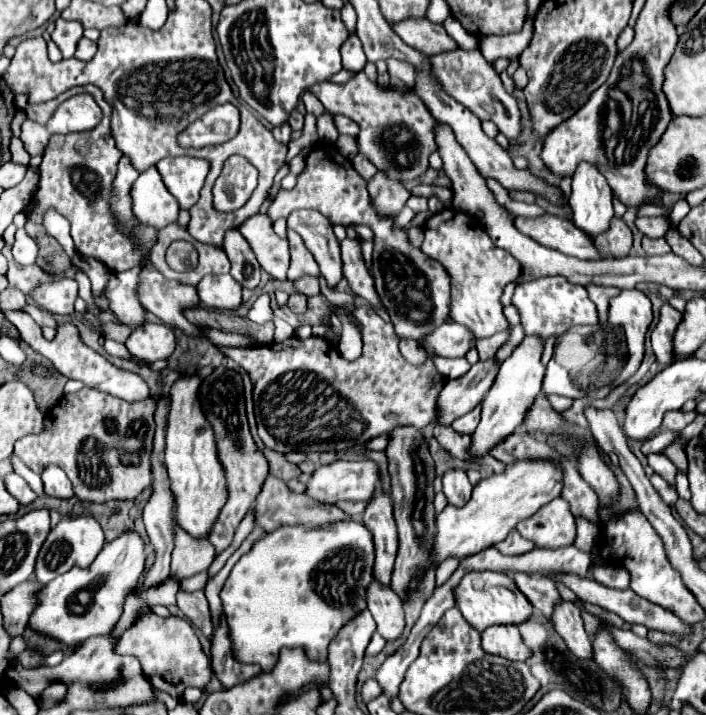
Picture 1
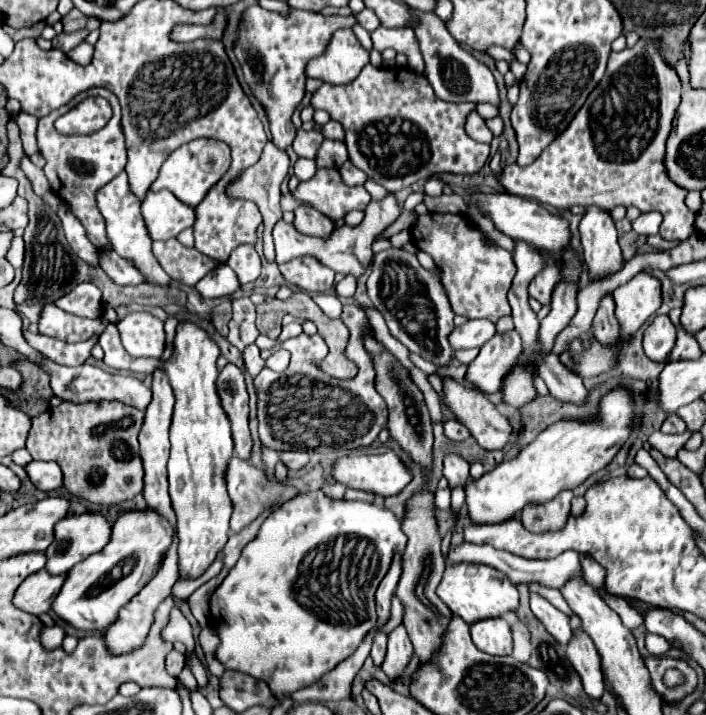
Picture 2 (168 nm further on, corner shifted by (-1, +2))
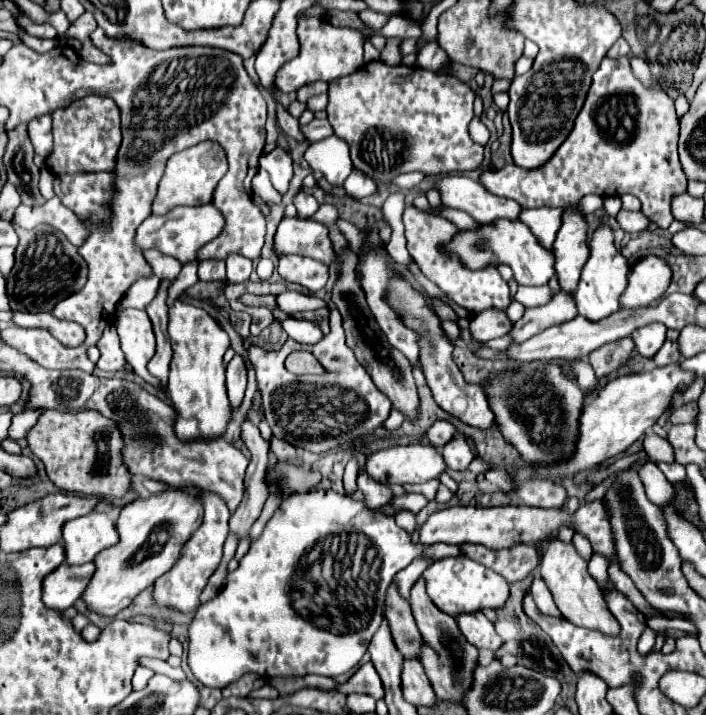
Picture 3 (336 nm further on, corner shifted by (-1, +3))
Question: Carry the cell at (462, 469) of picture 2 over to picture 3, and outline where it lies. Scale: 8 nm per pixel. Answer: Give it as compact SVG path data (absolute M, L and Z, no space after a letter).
M454 435L452 441L448 441L444 447L442 447L442 457L448 465L448 469L466 469L470 465L470 461L474 459L474 453L470 449L470 445L466 443L466 437L464 435Z

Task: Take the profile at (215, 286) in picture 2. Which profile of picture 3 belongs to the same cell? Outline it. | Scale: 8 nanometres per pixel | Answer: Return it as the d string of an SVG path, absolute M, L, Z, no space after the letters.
M204 259L198 263L198 279L200 281L224 281L226 265L218 259Z

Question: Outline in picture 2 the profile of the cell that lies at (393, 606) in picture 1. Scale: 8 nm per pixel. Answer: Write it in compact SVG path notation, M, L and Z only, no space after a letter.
M402 624L396 626L388 634L388 648L386 648L386 656L384 656L384 662L382 662L382 670L388 674L388 678L394 680L396 676L400 676L400 672L408 664L412 652L414 650L412 650L412 642L408 638L406 628Z

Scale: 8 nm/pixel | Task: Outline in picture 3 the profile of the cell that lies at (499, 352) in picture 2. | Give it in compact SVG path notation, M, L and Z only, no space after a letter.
M558 291L550 303L542 307L526 309L524 317L518 323L514 323L510 335L514 337L516 343L522 343L548 327L560 325L564 321L572 321L576 315L578 315L578 309L576 309L574 295L566 291Z

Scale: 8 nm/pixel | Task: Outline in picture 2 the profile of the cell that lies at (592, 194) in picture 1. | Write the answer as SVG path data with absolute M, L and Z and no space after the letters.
M588 206L580 220L580 238L592 282L602 280L622 268L624 258L618 246L618 232L608 210Z

